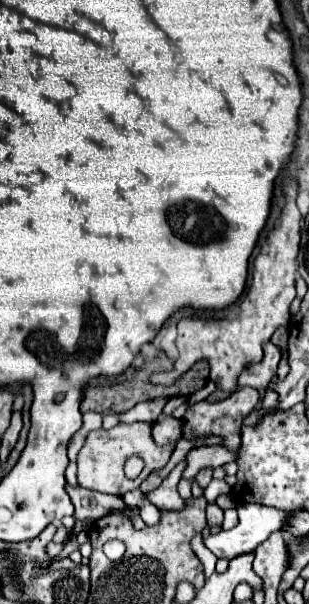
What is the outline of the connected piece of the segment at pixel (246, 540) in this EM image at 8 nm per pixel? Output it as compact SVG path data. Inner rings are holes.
M239 503L239 523L229 531L221 529L217 533L209 533L203 543L211 553L225 559L251 553L273 531L281 531L289 515L291 513L257 503Z

